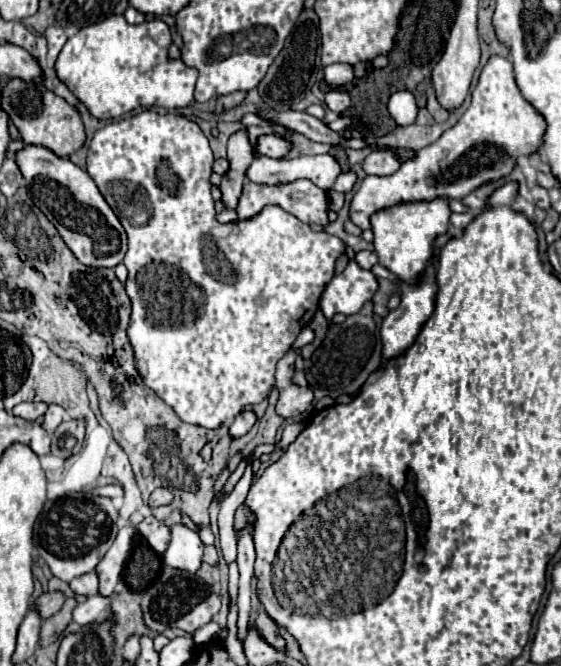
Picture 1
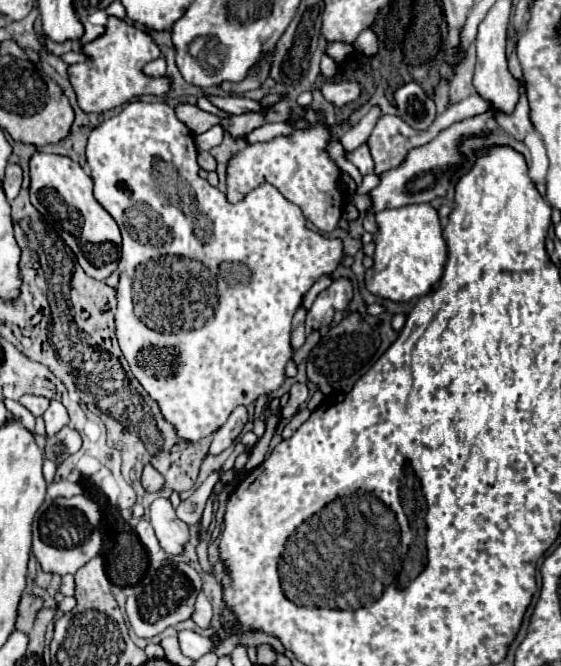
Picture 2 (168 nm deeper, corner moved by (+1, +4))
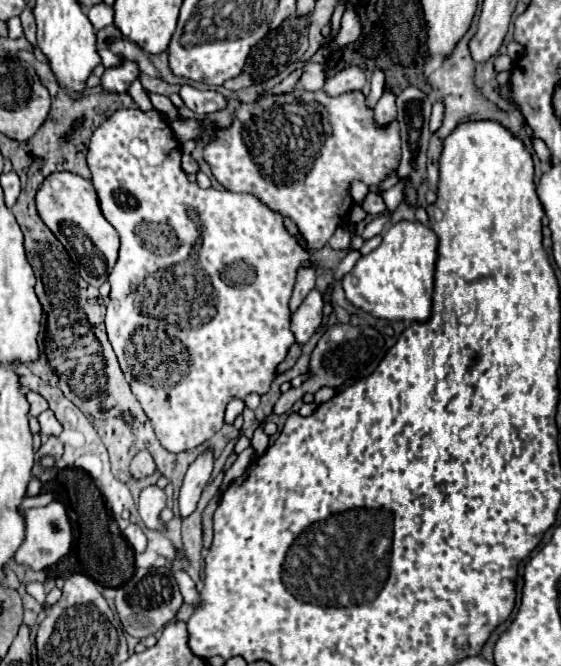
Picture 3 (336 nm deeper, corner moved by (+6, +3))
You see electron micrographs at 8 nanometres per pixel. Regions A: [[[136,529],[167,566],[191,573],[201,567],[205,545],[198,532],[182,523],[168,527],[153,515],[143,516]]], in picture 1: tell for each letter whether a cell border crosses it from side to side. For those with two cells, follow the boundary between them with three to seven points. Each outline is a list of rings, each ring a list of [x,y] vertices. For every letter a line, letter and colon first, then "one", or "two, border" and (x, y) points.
A: two, border (169, 527), (169, 540), (160, 556)

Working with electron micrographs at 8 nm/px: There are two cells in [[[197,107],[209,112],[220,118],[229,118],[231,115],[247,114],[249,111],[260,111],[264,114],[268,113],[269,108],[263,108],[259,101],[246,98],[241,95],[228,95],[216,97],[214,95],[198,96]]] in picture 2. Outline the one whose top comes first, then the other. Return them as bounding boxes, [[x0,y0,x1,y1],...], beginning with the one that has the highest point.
[[206,94,269,115],[197,96,231,118]]

